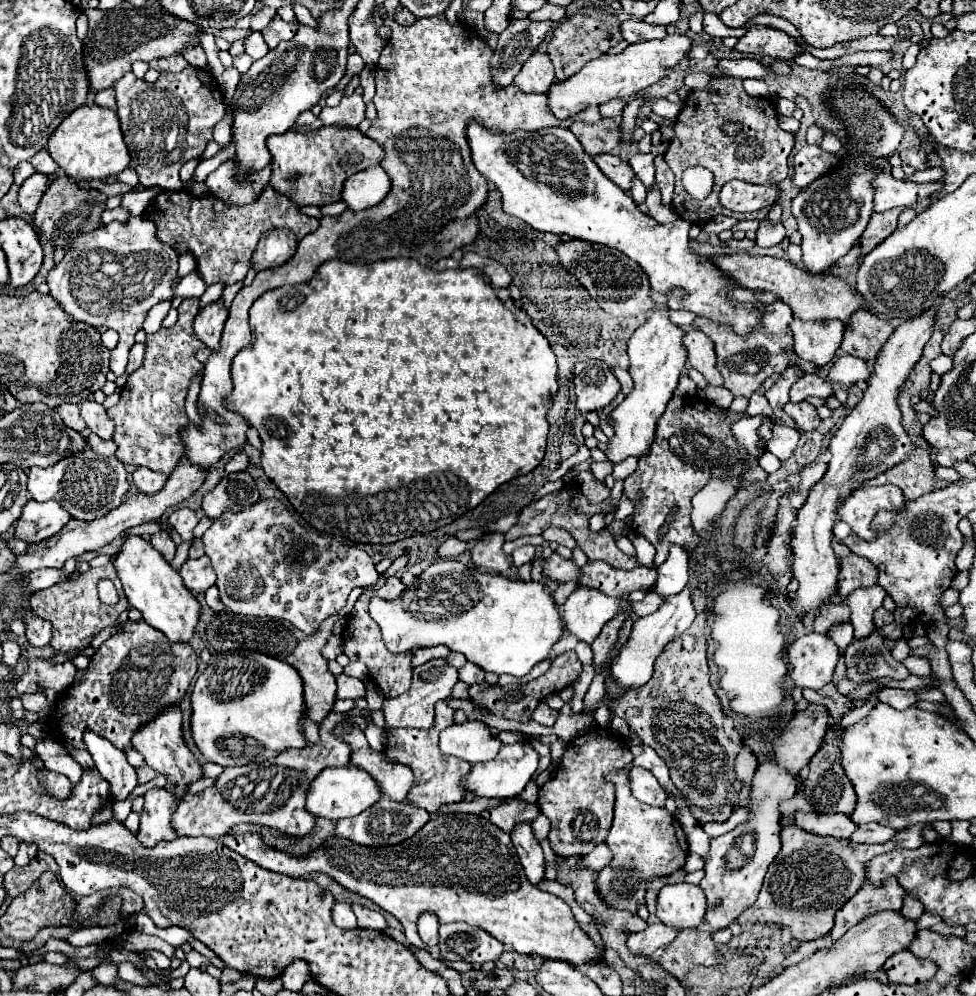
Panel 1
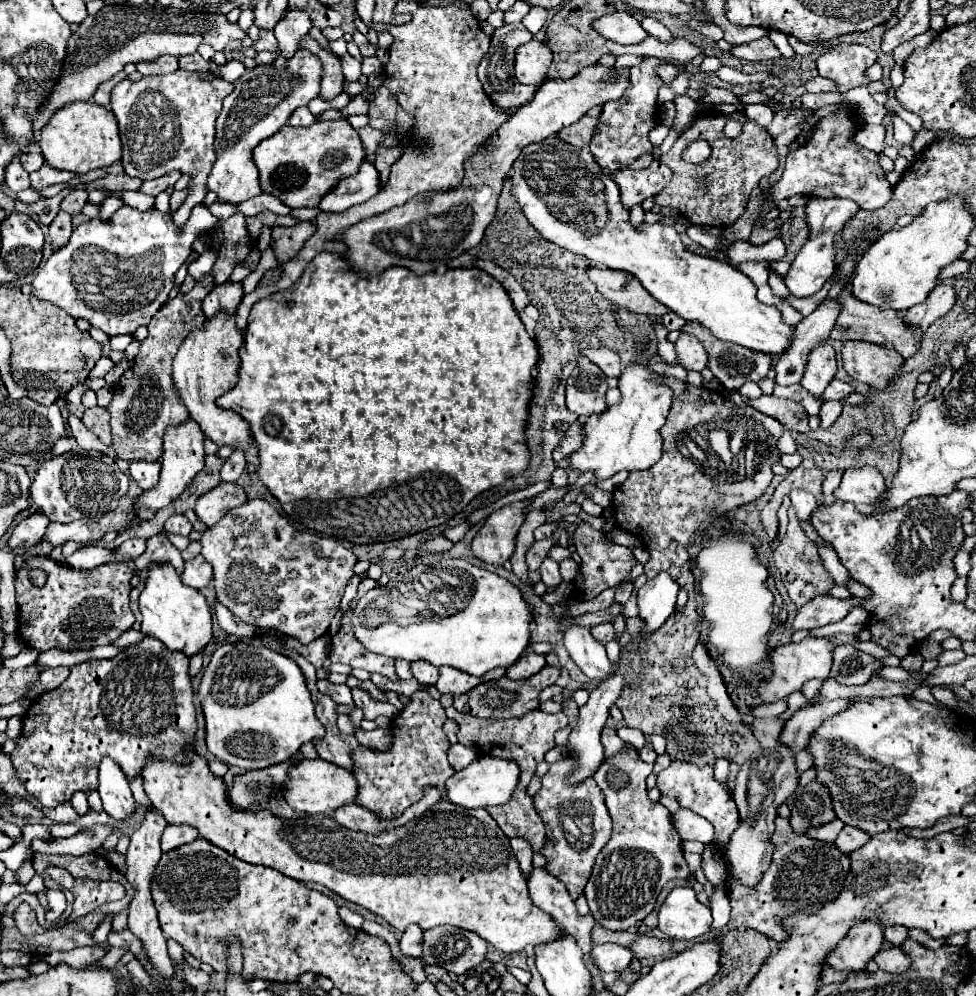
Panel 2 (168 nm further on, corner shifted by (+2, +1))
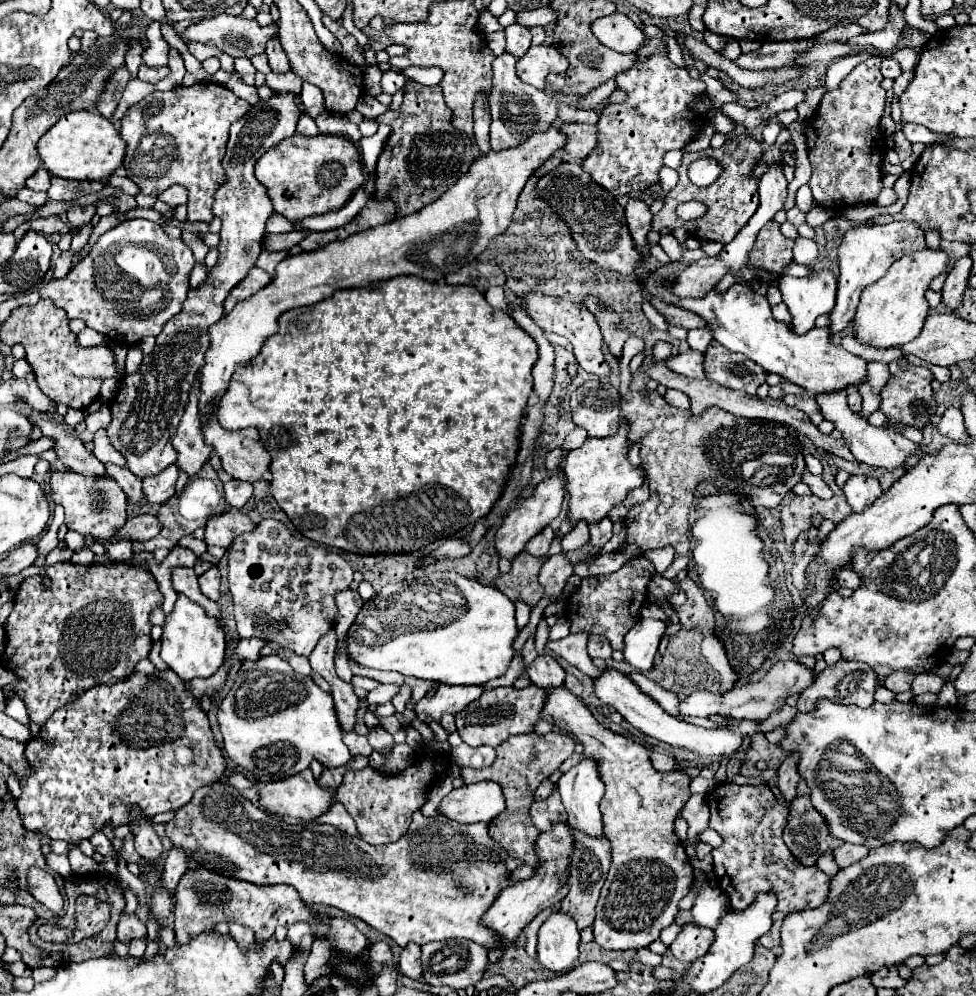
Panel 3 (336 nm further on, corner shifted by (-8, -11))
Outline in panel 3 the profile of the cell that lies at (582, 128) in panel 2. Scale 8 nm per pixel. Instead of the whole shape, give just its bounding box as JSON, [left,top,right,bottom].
[552,123,596,163]

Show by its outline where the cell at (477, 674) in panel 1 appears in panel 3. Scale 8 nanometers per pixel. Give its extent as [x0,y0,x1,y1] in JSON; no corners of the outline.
[416,685,482,725]

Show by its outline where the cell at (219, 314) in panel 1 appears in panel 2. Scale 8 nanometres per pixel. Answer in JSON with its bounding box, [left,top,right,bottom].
[202,283,244,317]

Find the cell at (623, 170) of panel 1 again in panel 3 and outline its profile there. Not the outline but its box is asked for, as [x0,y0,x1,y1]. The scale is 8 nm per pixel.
[626,199,652,247]

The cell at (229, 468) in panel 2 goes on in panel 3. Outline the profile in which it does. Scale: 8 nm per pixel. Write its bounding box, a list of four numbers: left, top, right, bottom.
[224,481,252,509]

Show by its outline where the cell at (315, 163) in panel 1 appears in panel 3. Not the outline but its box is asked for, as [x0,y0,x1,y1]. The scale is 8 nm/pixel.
[254,135,364,223]

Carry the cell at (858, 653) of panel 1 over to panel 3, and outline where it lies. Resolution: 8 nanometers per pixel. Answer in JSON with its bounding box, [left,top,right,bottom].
[796,661,876,713]

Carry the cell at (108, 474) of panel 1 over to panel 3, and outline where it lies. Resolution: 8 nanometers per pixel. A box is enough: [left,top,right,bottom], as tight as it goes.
[52,471,126,539]

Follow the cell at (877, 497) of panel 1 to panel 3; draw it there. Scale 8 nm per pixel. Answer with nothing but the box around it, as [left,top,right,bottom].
[842,475,882,513]

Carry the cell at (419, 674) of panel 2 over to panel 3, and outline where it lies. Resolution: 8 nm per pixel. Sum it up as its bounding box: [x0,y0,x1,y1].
[392,685,412,713]

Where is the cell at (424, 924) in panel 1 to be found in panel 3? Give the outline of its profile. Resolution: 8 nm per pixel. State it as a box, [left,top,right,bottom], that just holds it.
[398,943,422,979]

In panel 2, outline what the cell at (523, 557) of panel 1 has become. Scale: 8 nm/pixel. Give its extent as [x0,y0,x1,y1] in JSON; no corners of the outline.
[526,539,552,571]

